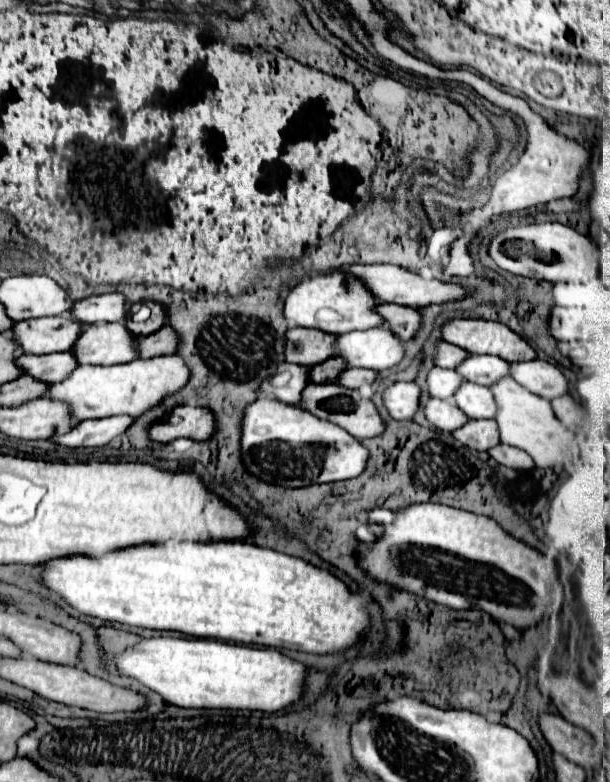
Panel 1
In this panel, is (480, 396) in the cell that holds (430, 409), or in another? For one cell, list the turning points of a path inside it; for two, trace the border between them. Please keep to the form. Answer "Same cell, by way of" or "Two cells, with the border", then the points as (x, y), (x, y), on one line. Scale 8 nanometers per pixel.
Two cells, with the border (451, 400), (452, 403), (455, 403), (457, 405), (457, 408), (461, 409), (461, 412), (465, 413), (465, 416), (468, 417), (468, 419)

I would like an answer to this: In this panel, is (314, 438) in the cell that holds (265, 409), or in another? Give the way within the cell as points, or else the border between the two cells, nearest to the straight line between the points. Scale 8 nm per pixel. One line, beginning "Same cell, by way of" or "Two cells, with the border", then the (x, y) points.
Same cell, by way of (291, 425)

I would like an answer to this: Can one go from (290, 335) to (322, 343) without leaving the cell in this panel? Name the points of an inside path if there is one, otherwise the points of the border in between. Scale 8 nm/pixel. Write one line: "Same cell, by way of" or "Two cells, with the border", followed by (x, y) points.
Same cell, by way of (306, 338)

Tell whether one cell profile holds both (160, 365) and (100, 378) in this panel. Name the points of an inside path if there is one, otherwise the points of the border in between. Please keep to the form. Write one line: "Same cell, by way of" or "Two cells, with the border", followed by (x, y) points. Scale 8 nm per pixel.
Same cell, by way of (130, 377)

